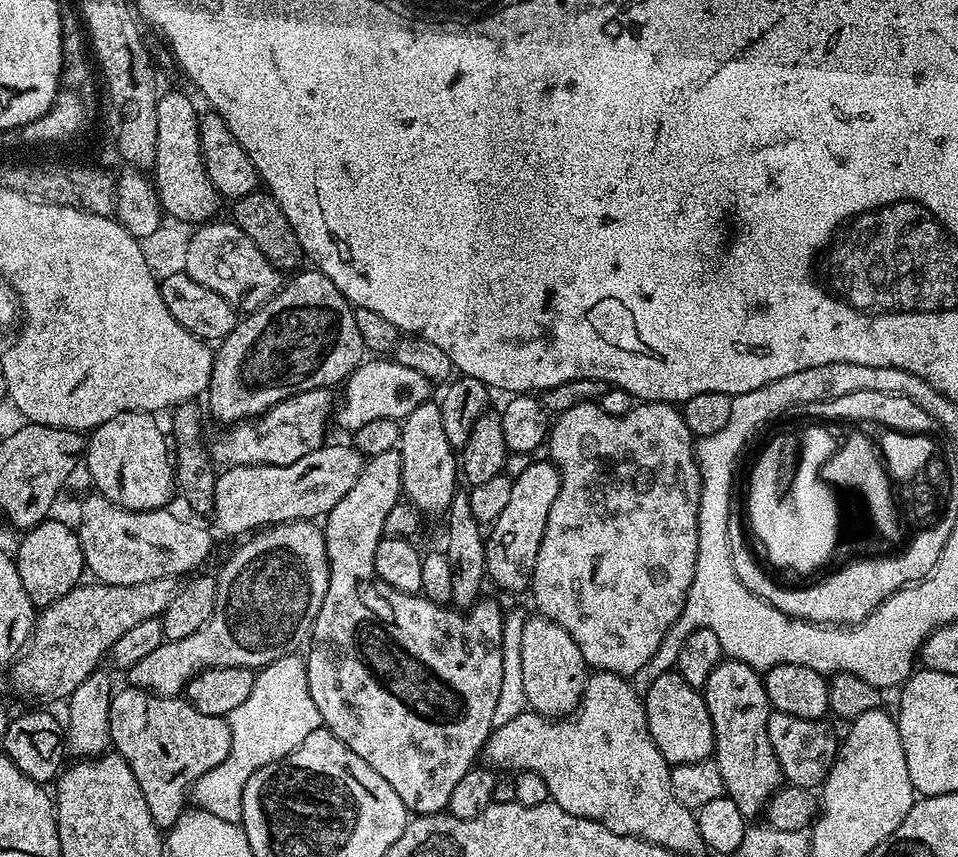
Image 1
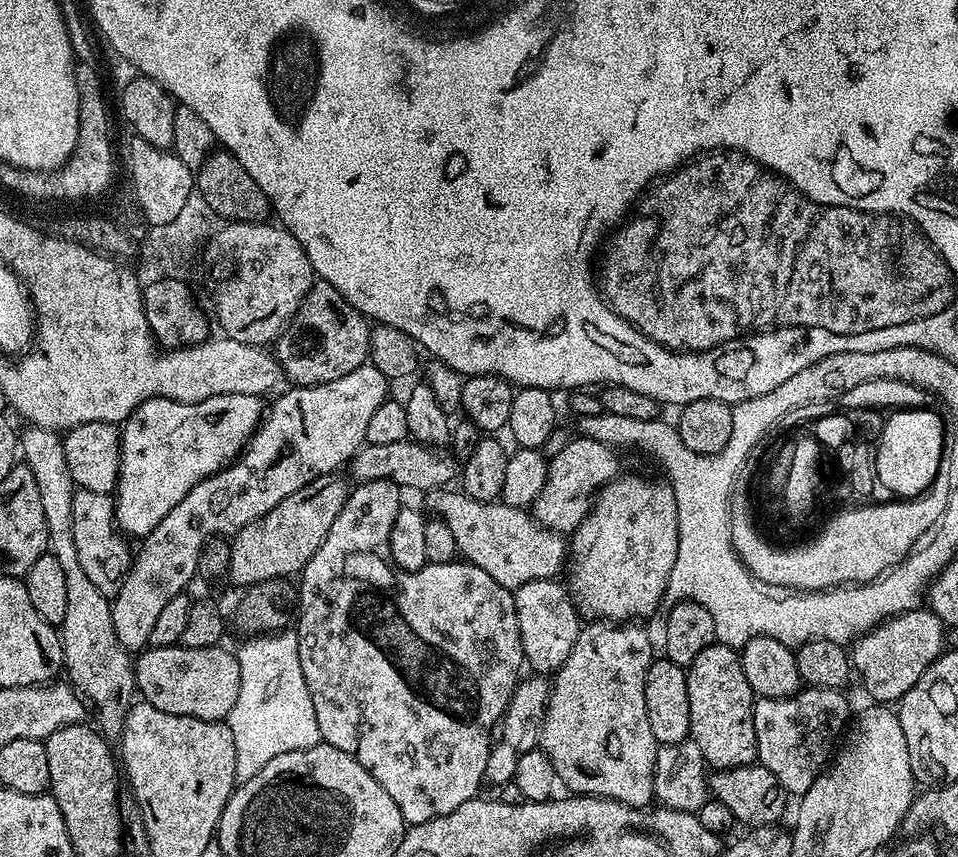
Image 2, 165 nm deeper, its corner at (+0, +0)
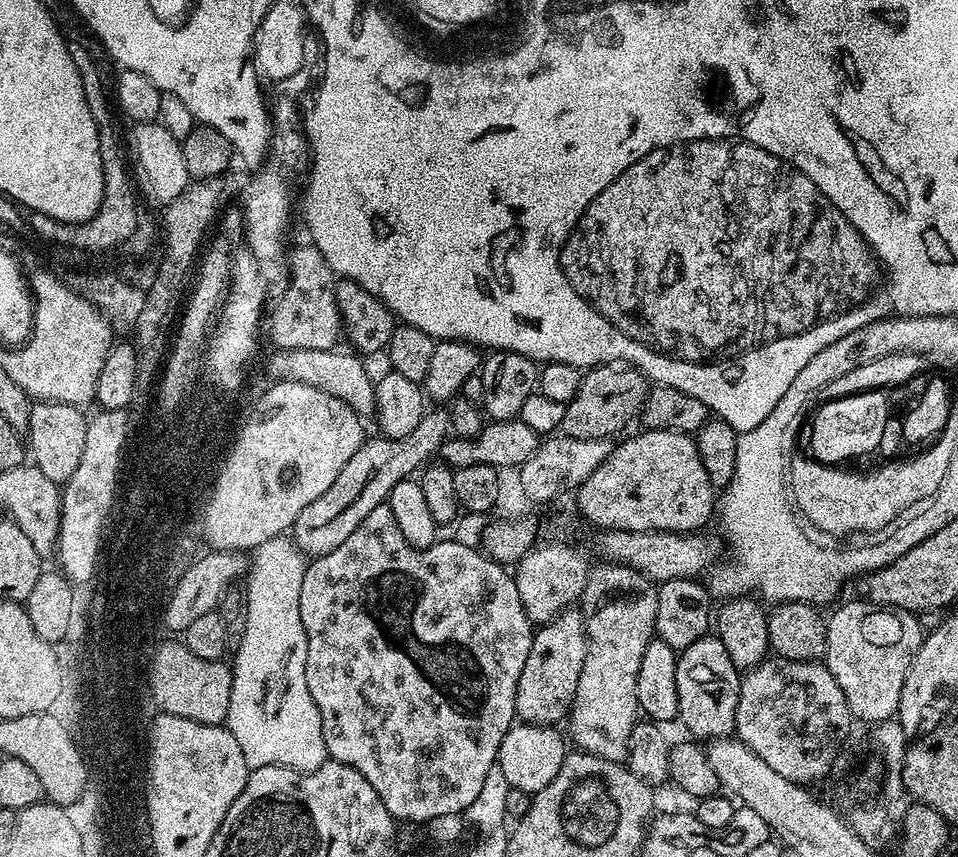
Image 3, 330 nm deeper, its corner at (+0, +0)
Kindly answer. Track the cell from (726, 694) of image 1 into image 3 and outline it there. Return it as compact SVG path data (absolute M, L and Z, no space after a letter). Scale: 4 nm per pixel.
M709 634L698 638L698 642L693 642L691 646L686 646L677 655L676 658L676 681L678 682L678 710L680 711L678 720L679 723L684 723L684 728L689 737L695 738L700 742L711 742L713 740L723 740L731 737L736 731L736 707L738 706L738 694L740 693L740 681L742 679L741 673L730 662L730 654L726 654L726 646L722 646L719 636L715 634Z

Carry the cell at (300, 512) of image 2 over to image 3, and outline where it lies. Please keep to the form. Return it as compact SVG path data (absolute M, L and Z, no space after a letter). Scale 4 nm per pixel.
M436 406L425 411L422 422L418 422L418 426L406 434L406 438L389 440L380 434L377 440L365 439L354 458L342 466L342 474L334 478L330 490L326 490L322 498L314 498L314 502L310 502L310 506L306 506L306 510L302 510L302 514L298 514L292 523L290 536L297 548L308 558L325 556L330 554L330 550L338 550L338 546L342 546L342 542L346 542L346 538L350 538L358 526L362 526L362 518L366 518L366 514L370 514L375 506L387 501L390 490L394 490L398 481L419 473L437 455L451 432L449 413L443 407Z

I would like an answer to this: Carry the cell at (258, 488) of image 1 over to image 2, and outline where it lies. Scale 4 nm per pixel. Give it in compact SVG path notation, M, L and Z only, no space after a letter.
M411 438L402 442L390 442L383 446L365 443L350 461L351 479L356 484L365 484L371 480L389 480L401 490L413 488L416 492L427 494L443 489L452 479L457 479L458 463L451 451L440 446L429 446Z

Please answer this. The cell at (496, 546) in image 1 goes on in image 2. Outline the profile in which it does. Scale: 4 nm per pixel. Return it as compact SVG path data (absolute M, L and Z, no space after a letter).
M573 435L566 446L548 460L546 484L531 506L531 513L542 526L561 534L571 534L586 518L597 492L621 475L617 449L609 444L594 442L589 436Z

